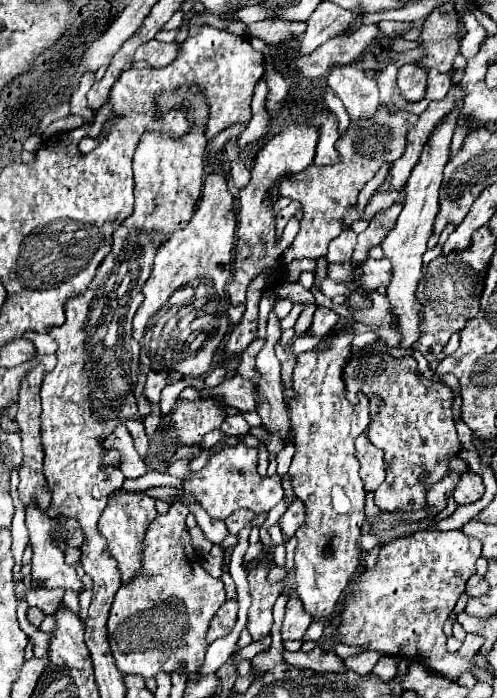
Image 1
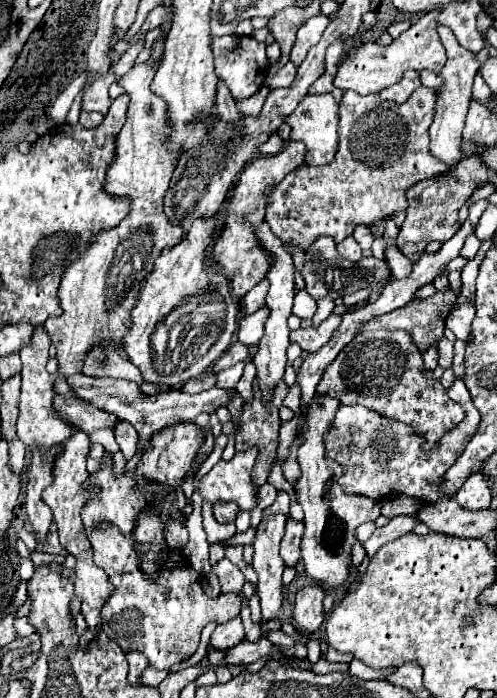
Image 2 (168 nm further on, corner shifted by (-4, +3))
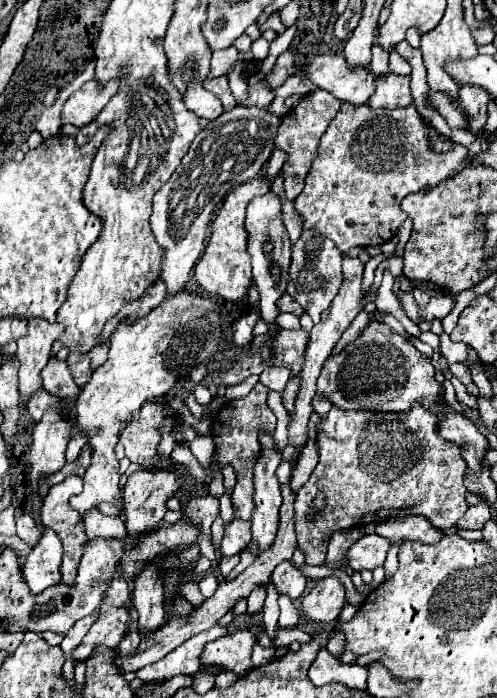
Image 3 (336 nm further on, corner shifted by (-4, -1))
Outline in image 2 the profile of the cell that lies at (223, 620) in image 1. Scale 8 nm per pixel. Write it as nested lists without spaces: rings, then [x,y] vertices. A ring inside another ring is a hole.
[[[235,617],[223,625],[217,625],[217,629],[213,631],[211,635],[211,645],[215,649],[231,649],[235,647],[237,643],[241,643],[245,637],[245,631],[243,631],[243,623],[241,623],[241,617]]]

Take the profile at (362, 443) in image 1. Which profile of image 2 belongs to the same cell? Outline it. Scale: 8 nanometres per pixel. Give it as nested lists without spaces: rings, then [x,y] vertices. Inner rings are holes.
[[[461,379],[449,389],[449,395],[465,409],[465,419],[453,427],[435,449],[425,451],[425,439],[413,431],[411,425],[401,421],[387,419],[377,411],[371,411],[361,405],[339,407],[335,419],[331,421],[329,433],[325,435],[327,457],[337,461],[343,467],[341,487],[347,495],[365,495],[373,501],[383,501],[395,495],[409,495],[417,497],[425,503],[433,503],[439,497],[439,487],[445,479],[447,469],[457,461],[463,453],[465,445],[477,433],[479,427],[479,411],[475,409],[469,391]]]

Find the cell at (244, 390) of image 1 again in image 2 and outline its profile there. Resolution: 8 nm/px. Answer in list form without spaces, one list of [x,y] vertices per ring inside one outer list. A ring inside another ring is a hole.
[[[73,373],[73,375],[67,375],[65,381],[67,381],[67,385],[73,389],[73,393],[79,399],[89,401],[95,407],[105,409],[109,413],[115,413],[117,417],[129,421],[137,429],[137,435],[139,435],[137,445],[139,445],[139,449],[143,453],[151,449],[151,439],[161,429],[165,429],[169,425],[175,425],[177,421],[193,421],[201,411],[213,413],[217,407],[227,405],[229,399],[231,399],[229,391],[227,389],[219,389],[219,387],[213,387],[213,389],[197,393],[197,395],[189,395],[185,391],[167,391],[167,393],[159,393],[157,399],[151,399],[151,397],[143,397],[141,395],[141,391],[137,389],[137,383],[131,383],[131,381],[125,381],[125,379],[85,377],[81,373]]]

